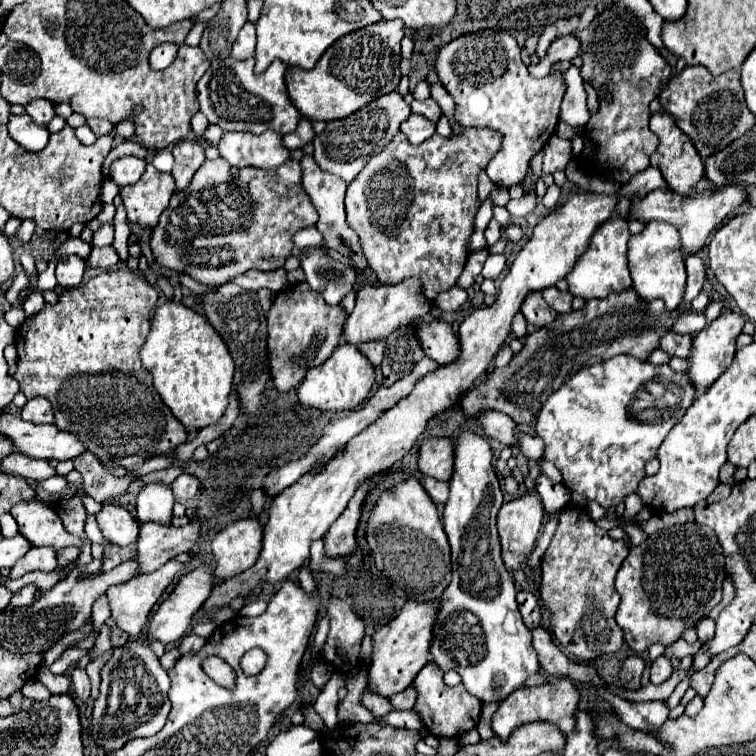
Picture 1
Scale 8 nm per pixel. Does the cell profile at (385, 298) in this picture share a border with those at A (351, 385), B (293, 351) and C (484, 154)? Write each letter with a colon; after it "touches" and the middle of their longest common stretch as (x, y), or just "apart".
A: touches (350, 342)
B: touches (342, 327)
C: touches (407, 278)

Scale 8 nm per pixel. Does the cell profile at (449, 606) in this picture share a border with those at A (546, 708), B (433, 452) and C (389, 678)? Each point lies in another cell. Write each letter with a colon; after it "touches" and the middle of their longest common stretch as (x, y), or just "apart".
A: touches (511, 693)
B: touches (453, 460)
C: touches (432, 630)

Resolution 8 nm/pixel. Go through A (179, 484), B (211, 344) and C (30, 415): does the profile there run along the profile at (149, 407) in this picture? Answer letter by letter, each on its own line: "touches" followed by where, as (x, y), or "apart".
A: apart
B: touches (152, 381)
C: touches (50, 404)

